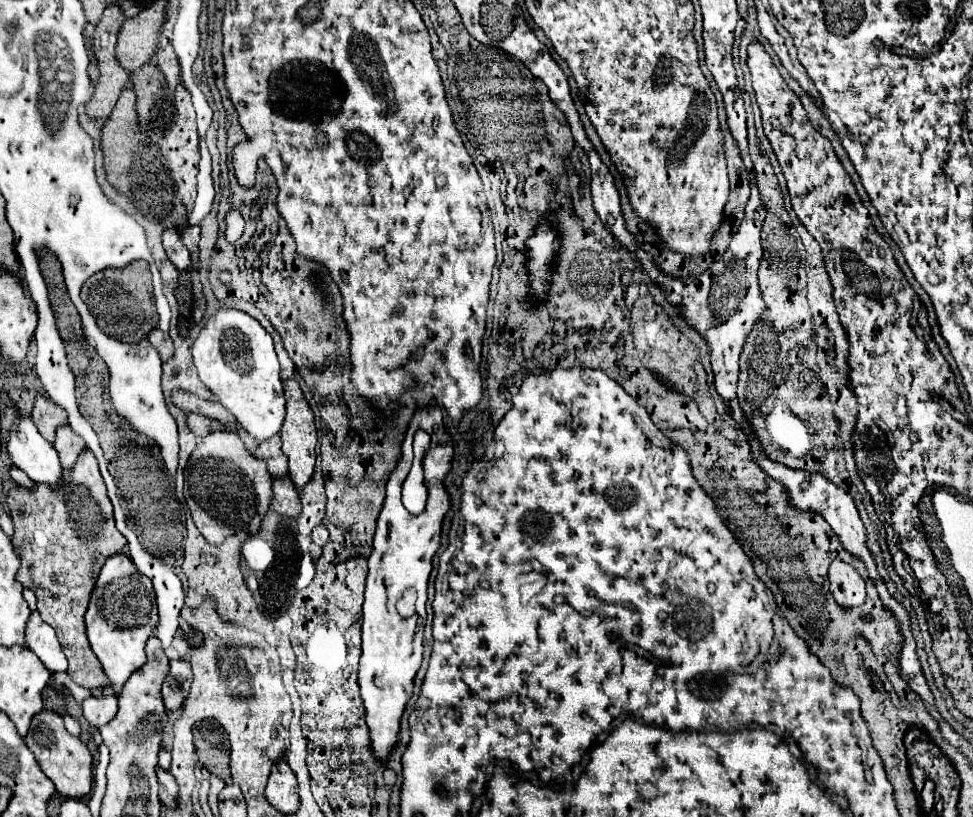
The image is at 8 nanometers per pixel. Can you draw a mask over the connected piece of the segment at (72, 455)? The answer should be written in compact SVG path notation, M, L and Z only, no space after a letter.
M65 424L65 426L59 426L53 446L55 446L55 450L59 452L61 466L63 466L63 468L73 468L77 456L79 456L81 450L85 448L85 442L83 442L83 438L79 438L79 436L71 430L69 424Z

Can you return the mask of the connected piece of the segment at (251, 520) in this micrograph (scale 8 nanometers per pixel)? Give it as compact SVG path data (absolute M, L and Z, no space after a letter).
M219 430L201 438L185 470L185 500L197 530L211 544L221 544L231 534L257 534L265 512L271 506L271 474L263 460L257 460L235 432Z

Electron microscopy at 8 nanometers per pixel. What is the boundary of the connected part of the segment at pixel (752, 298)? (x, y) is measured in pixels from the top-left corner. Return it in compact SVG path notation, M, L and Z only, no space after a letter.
M757 186L751 188L749 202L745 206L745 218L739 226L739 232L733 236L729 250L723 254L721 260L715 260L713 266L701 274L699 278L685 282L685 280L671 280L661 278L657 286L665 292L665 298L671 306L677 308L677 314L693 328L697 330L711 350L711 368L715 374L715 390L721 398L729 398L729 412L733 412L733 418L739 420L741 430L745 436L749 434L749 424L745 422L743 412L739 410L735 388L737 388L737 376L739 376L739 354L741 348L753 330L753 324L759 320L761 312L765 310L765 302L761 298L761 290L757 284L757 270L763 256L761 248L761 224L765 220L765 206L759 200Z

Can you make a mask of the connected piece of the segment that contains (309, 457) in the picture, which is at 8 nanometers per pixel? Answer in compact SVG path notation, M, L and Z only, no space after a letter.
M285 380L283 382L285 390L285 400L287 400L287 416L281 426L281 440L283 440L283 452L289 458L289 478L293 480L295 488L301 490L313 476L313 466L315 466L315 444L317 444L317 430L315 430L315 420L313 412L303 398L303 392L297 384L297 380Z

